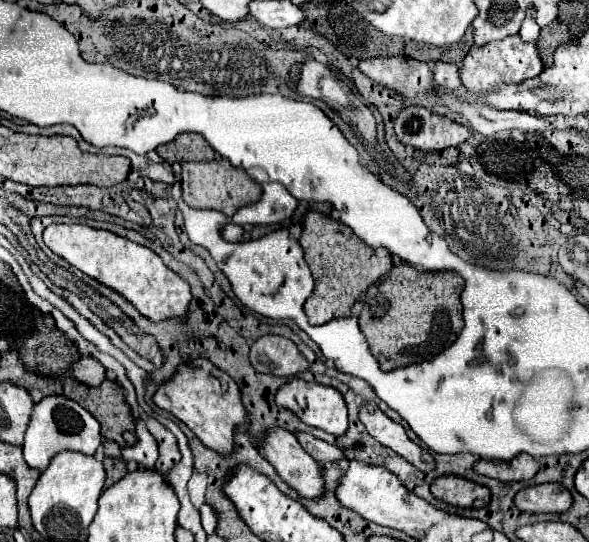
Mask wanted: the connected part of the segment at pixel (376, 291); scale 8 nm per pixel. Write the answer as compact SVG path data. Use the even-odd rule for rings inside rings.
M408 263L394 265L388 275L384 275L378 283L374 283L364 297L364 309L358 317L360 329L370 345L370 353L380 363L382 371L394 371L398 367L416 365L424 361L432 361L446 347L450 347L462 331L462 303L460 291L464 289L464 279L454 271L418 271Z

